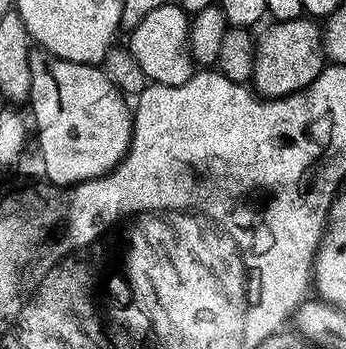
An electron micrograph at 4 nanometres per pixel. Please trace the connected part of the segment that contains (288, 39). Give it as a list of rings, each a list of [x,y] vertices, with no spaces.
[[[307,16],[289,21],[269,24],[264,38],[259,38],[256,46],[256,62],[251,84],[262,97],[285,97],[305,89],[326,68],[322,29],[315,20]]]

